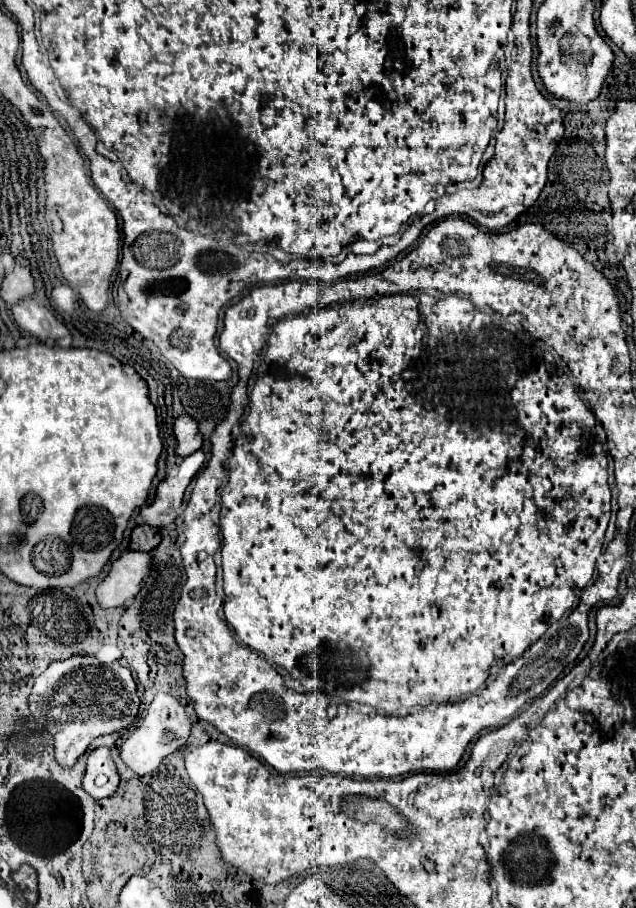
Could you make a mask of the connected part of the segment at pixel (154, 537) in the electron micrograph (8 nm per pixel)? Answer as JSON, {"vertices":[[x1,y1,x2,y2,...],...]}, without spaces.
{"vertices":[[139,525,131,533,129,549,133,549,133,551,153,551,159,543,161,543,159,529,149,527,149,525]]}

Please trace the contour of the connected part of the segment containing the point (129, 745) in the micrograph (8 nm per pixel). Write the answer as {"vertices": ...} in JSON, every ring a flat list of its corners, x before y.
{"vertices":[[157,693,155,701,145,711,143,721,139,721,137,729,123,741,119,749,119,757,133,773,143,777,147,773,153,773,169,753,183,747,187,743,189,731,191,731,191,721,185,715,183,705,169,693]]}

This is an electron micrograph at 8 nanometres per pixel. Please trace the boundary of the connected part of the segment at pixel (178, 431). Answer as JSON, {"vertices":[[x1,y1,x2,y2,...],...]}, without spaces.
{"vertices":[[181,415,175,425,175,439,177,439,177,447,175,447,175,455,179,457,187,457,191,453,195,453,197,449,201,449,201,443,203,443,203,437,197,429,197,423,187,417,187,415]]}

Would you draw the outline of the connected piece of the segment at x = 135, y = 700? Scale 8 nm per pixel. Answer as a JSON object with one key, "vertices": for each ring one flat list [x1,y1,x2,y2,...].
{"vertices":[[75,655,51,663,37,679,29,695,29,719,37,729,49,733,55,747,55,761,73,767,89,743,107,733,127,729,139,713,139,697,131,671,119,663,101,663,93,655]]}

